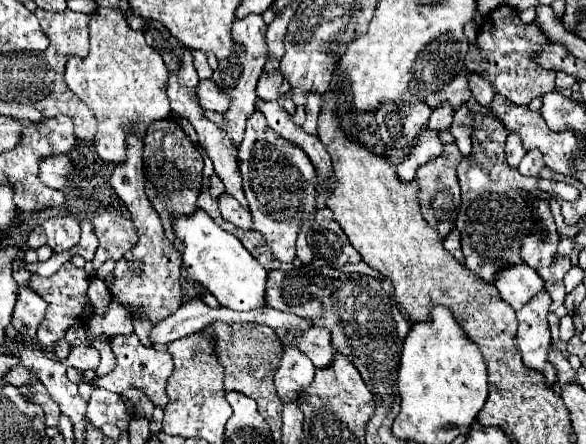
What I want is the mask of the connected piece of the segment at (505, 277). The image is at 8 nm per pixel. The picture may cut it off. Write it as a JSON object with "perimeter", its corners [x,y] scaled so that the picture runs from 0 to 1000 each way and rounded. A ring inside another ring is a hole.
{"perimeter":[[[887,595],[853,613],[843,644],[877,698],[887,698],[908,667],[928,653],[928,631],[901,595]]]}

